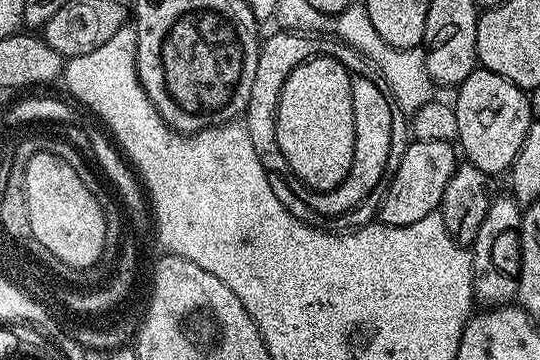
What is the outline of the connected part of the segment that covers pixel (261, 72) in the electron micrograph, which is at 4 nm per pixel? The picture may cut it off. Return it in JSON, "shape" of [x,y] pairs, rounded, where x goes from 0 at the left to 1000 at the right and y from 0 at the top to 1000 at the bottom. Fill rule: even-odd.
{"shape":[[[507,89],[485,106],[476,153],[476,200],[469,217],[469,244],[461,253],[454,344],[461,364],[461,386],[469,397],[469,419],[476,419],[476,442],[483,442],[483,453],[500,483],[498,519],[506,519],[506,542],[520,553],[520,575],[528,575],[535,597],[570,619],[585,611],[583,592],[593,592],[598,603],[628,603],[633,592],[661,578],[702,511],[704,517],[711,511],[720,481],[720,461],[735,436],[731,400],[739,392],[741,317],[733,306],[731,278],[724,272],[722,253],[693,211],[652,211],[657,417],[654,419],[654,453],[646,464],[646,486],[639,486],[639,497],[622,525],[613,525],[606,536],[572,531],[569,517],[552,497],[541,500],[543,508],[537,514],[517,483],[531,469],[531,444],[520,431],[520,408],[513,408],[509,322],[517,294],[517,247],[528,242],[528,219],[535,219],[535,208],[546,189],[539,181],[539,89]],[[717,456],[720,456],[719,469]],[[709,489],[713,489],[711,503]]]}

